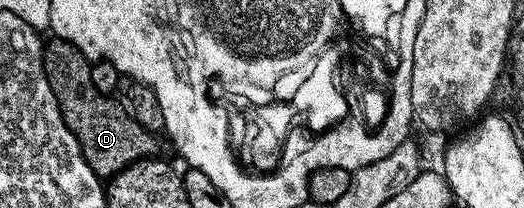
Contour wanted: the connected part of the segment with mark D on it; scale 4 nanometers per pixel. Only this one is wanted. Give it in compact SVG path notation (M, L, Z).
M63 37L56 39L46 55L46 70L49 70L54 92L58 93L60 115L68 131L72 131L88 167L92 167L99 179L109 179L134 161L153 158L157 154L154 152L158 149L159 138L140 127L113 96L101 94L96 89L91 66L88 58Z

